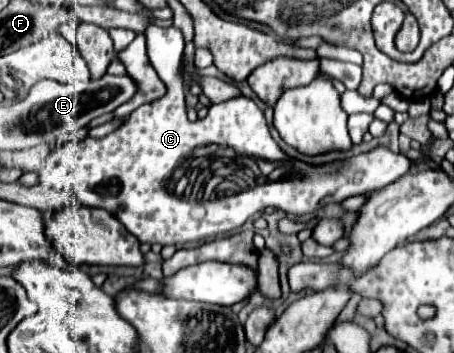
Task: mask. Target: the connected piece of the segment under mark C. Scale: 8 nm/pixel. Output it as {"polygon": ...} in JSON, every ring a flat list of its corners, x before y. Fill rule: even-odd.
{"polygon":[[148,26,146,48,148,48,148,58,154,64,154,70,168,88,166,96,134,110,116,132,108,134,102,140,86,138,82,142,66,142,64,146,56,148,40,168,40,184,48,184,50,188,76,194,76,198,84,206,104,208,112,212,126,226,126,230,132,232,140,242,162,244,162,246,196,242,206,236,216,236,234,230,242,226,250,216,262,212,268,206,296,216,310,214,328,202,342,202,356,194,380,190,410,170,410,160,404,154,394,154,382,146,374,148,372,152,352,156,344,162,332,162,324,166,310,166,300,160,292,160,272,140,262,110,246,96,222,104,212,104,204,120,190,122,186,118,182,76,178,74,178,66,184,52,182,32,176,30,174,26,170,28],[260,160,272,162,274,168,278,170,278,172,274,170,276,176,266,178,264,182,242,190,242,180,244,180,242,168,258,168,262,166],[114,180,120,184,120,192,110,196,106,190,108,184,112,184]]}

